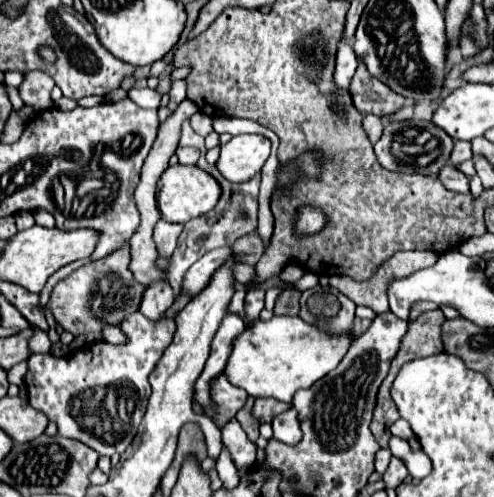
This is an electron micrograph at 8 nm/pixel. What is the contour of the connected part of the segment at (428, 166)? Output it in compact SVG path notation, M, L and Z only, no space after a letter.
M390 121L384 125L382 137L374 145L374 153L380 161L380 165L388 171L398 173L422 173L436 177L444 165L450 161L454 141L444 133L440 127L432 125L432 121Z

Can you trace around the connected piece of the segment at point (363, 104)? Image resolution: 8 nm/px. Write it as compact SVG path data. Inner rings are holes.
M362 63L350 83L350 93L360 113L372 113L376 117L388 117L406 103L404 97L372 77Z

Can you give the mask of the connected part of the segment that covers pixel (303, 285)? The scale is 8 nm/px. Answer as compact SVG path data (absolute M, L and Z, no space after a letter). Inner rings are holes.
M306 272L302 279L294 283L294 288L303 292L307 289L314 288L318 285L318 276L313 273Z

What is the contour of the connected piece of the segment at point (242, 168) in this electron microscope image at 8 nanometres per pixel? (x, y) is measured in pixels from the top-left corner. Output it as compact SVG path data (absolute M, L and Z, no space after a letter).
M236 135L226 145L220 145L216 167L228 181L244 183L260 173L268 157L270 139L264 135Z

